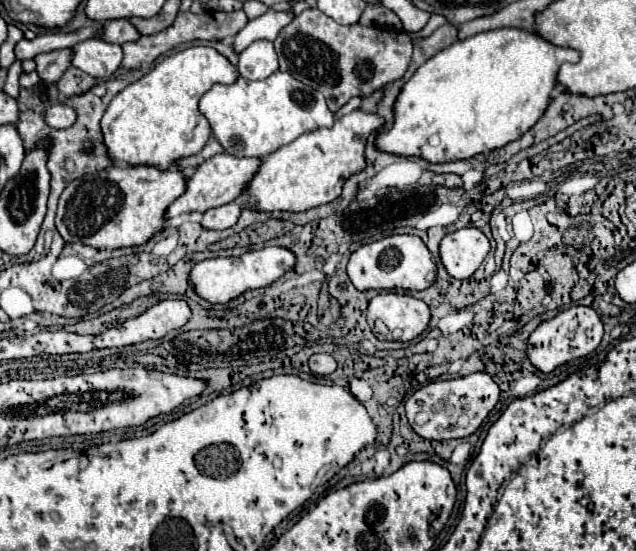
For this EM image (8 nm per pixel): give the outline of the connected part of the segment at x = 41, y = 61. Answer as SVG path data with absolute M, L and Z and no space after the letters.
M72 48L38 54L34 58L34 62L36 62L36 72L42 78L42 82L44 84L54 84L54 82L60 80L60 76L72 64Z

